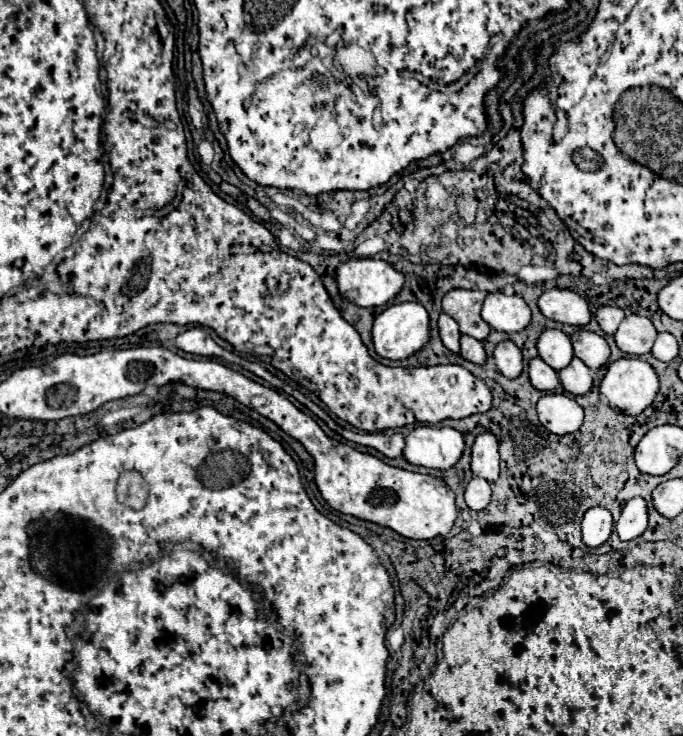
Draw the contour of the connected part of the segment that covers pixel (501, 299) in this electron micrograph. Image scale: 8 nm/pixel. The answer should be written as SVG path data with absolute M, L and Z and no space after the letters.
M490 292L482 306L482 318L500 332L520 332L530 322L530 308L520 296L506 296L502 292Z

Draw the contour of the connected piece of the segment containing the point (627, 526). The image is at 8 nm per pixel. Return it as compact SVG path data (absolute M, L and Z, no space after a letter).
M632 498L618 522L616 522L616 532L620 536L620 540L634 540L638 538L648 526L648 508L646 508L646 500L644 498Z

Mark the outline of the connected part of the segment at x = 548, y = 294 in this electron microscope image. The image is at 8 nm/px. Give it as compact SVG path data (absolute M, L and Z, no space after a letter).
M568 288L546 290L538 298L538 308L546 318L556 320L560 324L586 326L592 318L588 302L578 292Z

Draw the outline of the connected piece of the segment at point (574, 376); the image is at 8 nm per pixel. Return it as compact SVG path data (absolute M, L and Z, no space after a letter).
M572 358L572 362L568 364L568 368L562 368L558 372L558 378L560 378L560 384L566 392L578 396L578 394L586 394L590 388L592 388L592 376L590 376L590 370L588 366L578 360L578 358Z

